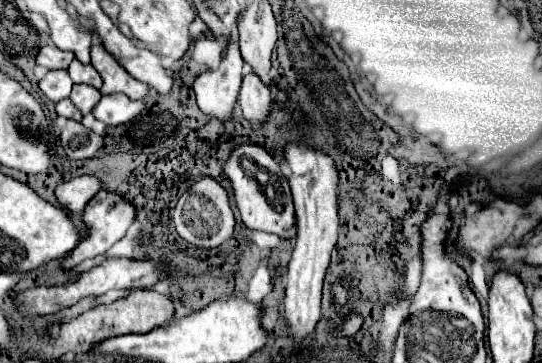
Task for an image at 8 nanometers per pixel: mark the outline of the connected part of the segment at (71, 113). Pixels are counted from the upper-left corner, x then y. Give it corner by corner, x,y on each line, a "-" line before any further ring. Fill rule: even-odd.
63,99
63,101
57,103
57,115
63,115
63,117
75,119
75,121
81,121
81,113
79,113
79,109
77,109
69,99

